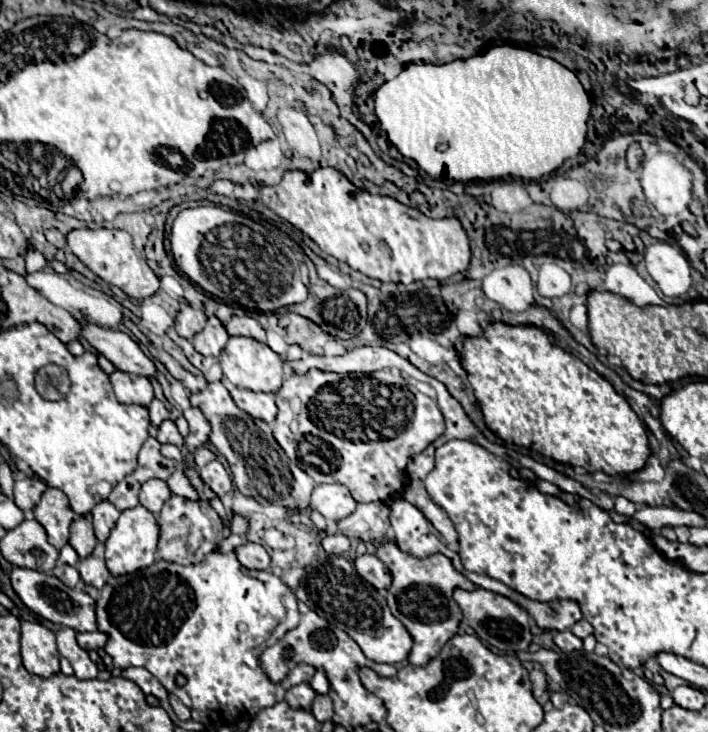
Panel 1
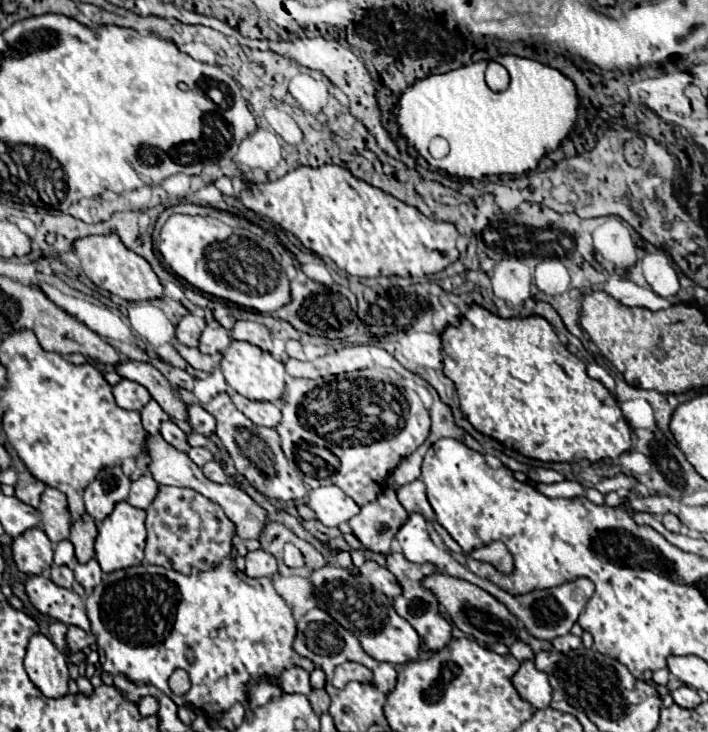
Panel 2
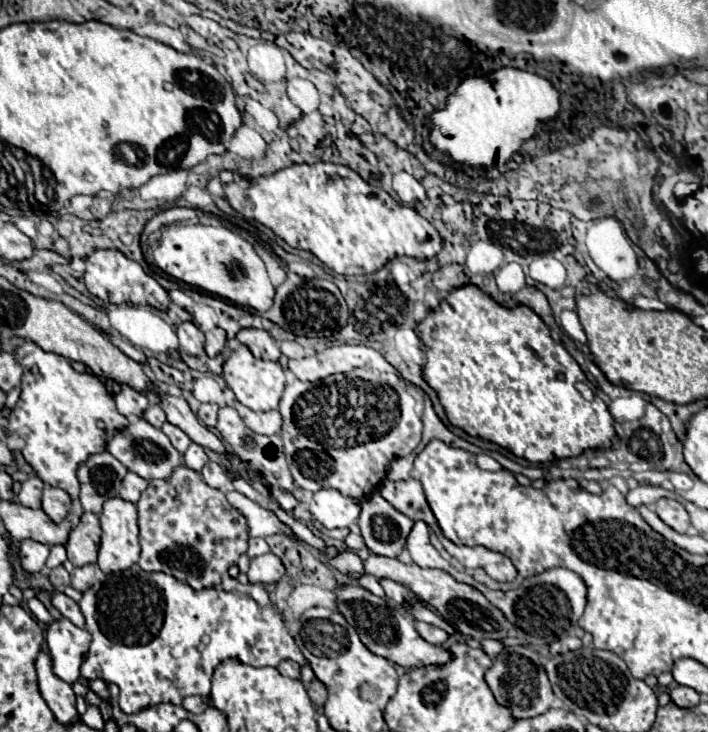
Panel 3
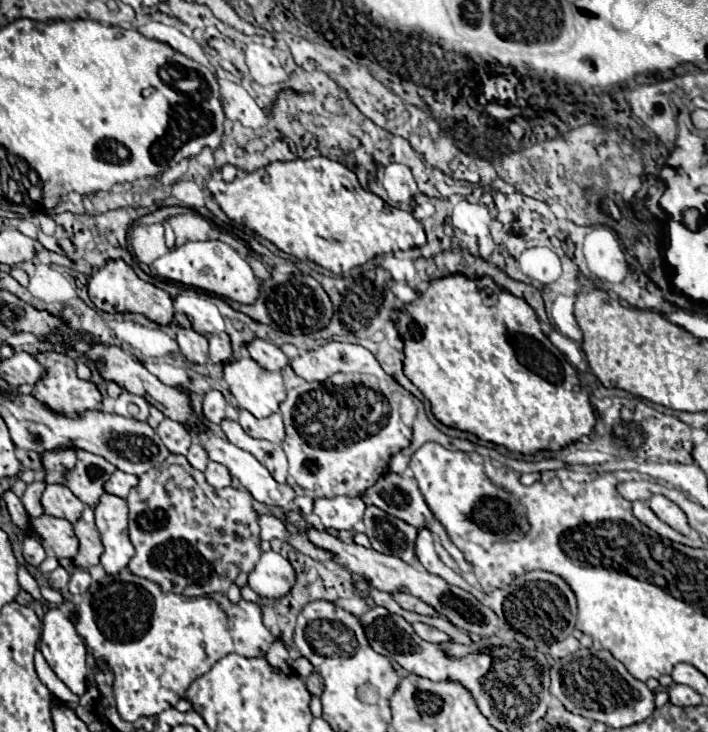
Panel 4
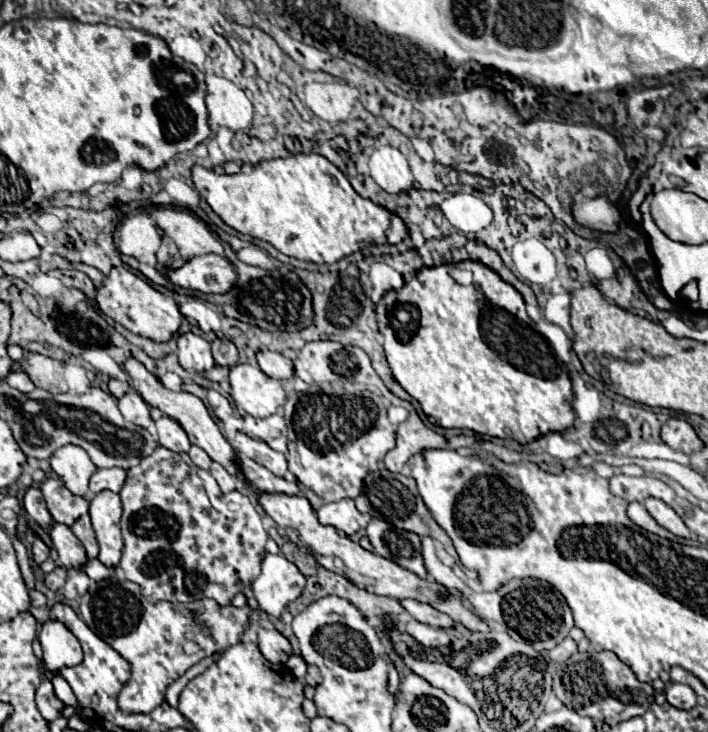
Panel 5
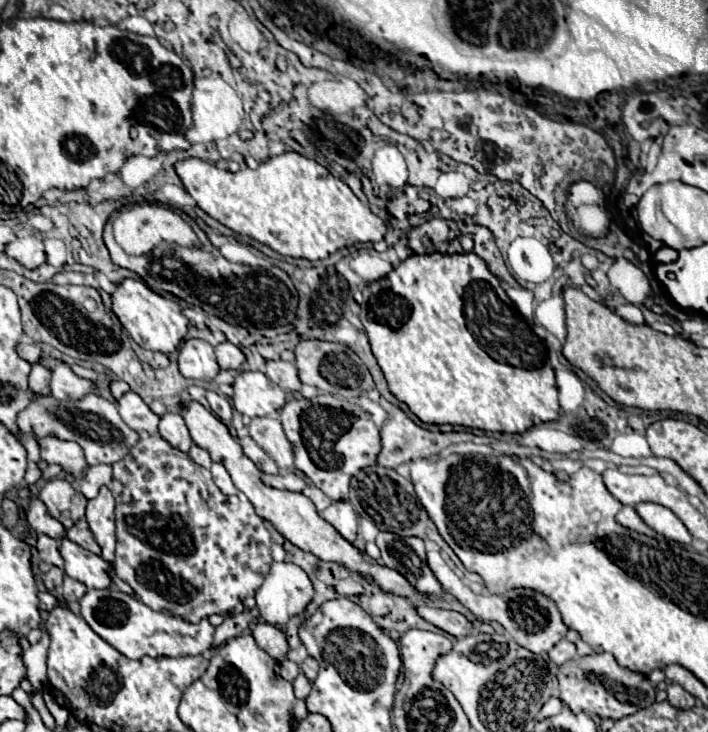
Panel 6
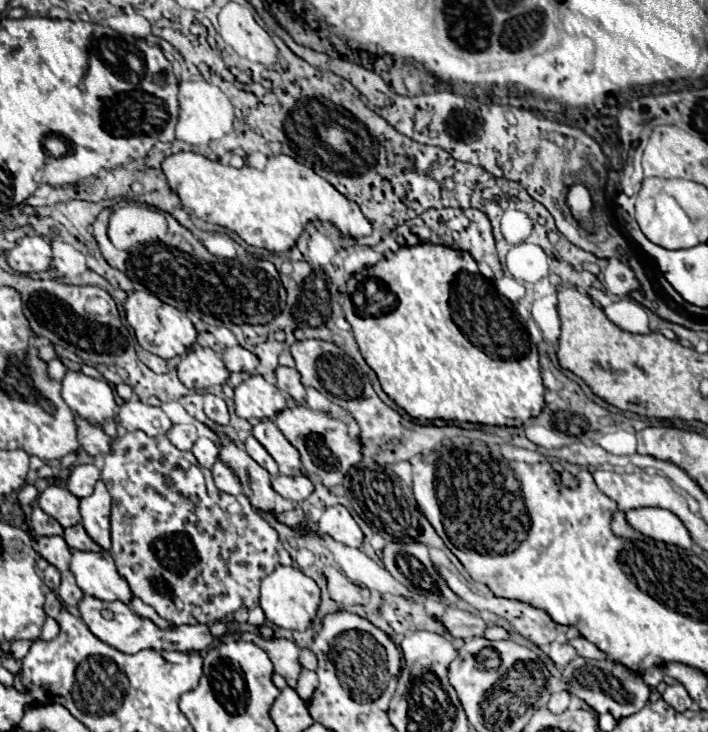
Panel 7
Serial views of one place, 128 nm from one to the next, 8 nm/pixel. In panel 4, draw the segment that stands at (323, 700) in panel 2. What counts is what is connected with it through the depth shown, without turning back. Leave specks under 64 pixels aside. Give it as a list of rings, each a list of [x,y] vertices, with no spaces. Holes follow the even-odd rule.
[[[312,672],[312,674],[306,678],[306,688],[308,688],[308,692],[310,692],[312,696],[320,696],[320,692],[324,690],[322,678],[320,678],[316,672]]]

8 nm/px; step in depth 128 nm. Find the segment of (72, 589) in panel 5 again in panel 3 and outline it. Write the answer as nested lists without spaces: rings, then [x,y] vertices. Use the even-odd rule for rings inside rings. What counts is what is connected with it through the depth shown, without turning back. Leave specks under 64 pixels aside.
[[[86,564],[86,566],[74,568],[74,572],[72,572],[72,586],[76,590],[80,590],[80,592],[90,588],[94,584],[94,580],[96,580],[94,572],[96,572],[96,564]]]

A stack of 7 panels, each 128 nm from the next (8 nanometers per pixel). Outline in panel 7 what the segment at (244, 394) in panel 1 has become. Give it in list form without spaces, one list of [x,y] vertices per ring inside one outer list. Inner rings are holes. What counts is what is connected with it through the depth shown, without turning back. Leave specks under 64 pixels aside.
[[[258,420],[252,428],[254,438],[268,450],[268,454],[276,460],[280,474],[298,476],[302,470],[300,452],[286,440],[286,436],[276,428],[272,420]]]

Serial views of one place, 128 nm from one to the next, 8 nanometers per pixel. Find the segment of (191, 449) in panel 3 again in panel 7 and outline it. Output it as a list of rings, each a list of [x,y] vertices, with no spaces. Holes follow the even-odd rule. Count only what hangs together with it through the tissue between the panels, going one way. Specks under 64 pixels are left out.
[[[198,438],[196,444],[194,444],[194,448],[192,448],[192,454],[196,456],[196,460],[198,460],[200,466],[212,468],[212,464],[218,458],[218,446],[212,440],[208,440],[208,438]]]

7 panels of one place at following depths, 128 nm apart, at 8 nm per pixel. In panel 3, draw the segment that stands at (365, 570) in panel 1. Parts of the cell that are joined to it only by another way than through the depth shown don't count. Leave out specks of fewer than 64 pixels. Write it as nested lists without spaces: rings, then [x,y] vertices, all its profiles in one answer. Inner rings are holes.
[[[380,580],[380,584],[382,584],[382,588],[390,600],[394,600],[398,604],[410,600],[412,604],[418,604],[418,598],[412,592],[408,592],[408,588],[404,588],[402,584],[396,584],[394,580]]]

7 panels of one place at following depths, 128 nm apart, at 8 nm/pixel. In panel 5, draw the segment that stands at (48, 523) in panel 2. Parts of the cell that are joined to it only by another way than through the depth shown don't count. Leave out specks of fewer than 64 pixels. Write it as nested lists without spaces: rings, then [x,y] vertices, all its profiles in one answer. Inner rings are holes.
[[[46,478],[40,486],[48,512],[56,522],[72,526],[80,516],[88,514],[88,502],[80,496],[74,496],[60,478]]]

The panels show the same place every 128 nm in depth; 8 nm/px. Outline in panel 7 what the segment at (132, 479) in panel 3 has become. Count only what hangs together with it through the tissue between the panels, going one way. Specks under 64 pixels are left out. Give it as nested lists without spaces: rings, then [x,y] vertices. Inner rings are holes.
[[[82,464],[72,470],[68,478],[68,490],[78,498],[86,498],[94,492],[98,480],[100,480],[100,470],[92,464]]]

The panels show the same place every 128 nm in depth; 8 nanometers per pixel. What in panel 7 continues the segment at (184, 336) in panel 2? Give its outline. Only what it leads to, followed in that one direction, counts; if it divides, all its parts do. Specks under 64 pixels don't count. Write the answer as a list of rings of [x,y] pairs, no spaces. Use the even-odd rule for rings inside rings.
[[[194,348],[180,360],[178,378],[184,382],[184,386],[202,390],[224,384],[228,378],[228,370],[214,350]]]

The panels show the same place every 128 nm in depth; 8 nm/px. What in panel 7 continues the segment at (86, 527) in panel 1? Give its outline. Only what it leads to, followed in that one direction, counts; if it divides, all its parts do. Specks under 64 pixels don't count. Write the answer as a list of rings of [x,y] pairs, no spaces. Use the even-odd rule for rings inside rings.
[[[76,524],[76,526],[70,526],[66,528],[64,532],[64,540],[70,548],[76,548],[76,550],[90,550],[90,552],[102,552],[102,548],[86,534],[84,526],[82,524]]]

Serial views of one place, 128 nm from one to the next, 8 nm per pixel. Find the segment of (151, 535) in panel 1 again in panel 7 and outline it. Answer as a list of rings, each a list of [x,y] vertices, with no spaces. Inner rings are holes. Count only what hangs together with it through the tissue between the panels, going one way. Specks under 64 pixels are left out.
[[[102,482],[96,484],[96,490],[92,496],[80,500],[80,514],[82,514],[82,526],[92,536],[92,540],[102,548],[110,550],[110,504],[112,498]]]

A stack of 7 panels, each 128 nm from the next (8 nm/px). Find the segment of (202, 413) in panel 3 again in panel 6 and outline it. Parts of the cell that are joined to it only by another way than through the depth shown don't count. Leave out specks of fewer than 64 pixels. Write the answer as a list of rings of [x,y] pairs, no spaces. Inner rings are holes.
[[[208,392],[206,398],[208,398],[208,404],[210,404],[212,412],[214,412],[224,424],[230,424],[230,420],[232,420],[232,406],[230,406],[228,398],[226,398],[226,396],[220,396],[220,394],[216,394],[216,392]]]

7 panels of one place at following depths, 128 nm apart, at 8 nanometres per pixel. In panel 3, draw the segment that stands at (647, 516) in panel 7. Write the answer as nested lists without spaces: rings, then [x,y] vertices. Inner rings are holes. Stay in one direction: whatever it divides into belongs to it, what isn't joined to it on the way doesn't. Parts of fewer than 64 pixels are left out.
[[[662,498],[654,504],[652,508],[660,518],[662,522],[666,522],[670,528],[674,528],[676,532],[684,534],[690,526],[690,518],[688,518],[688,512],[684,510],[684,506],[676,500],[668,500],[668,498]]]

